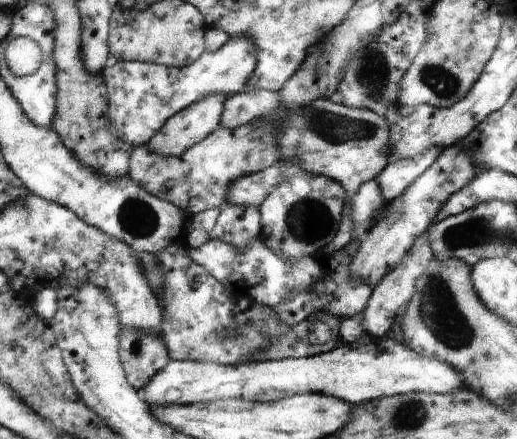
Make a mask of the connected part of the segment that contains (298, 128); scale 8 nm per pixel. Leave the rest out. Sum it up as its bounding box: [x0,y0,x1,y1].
[278,99,391,205]

